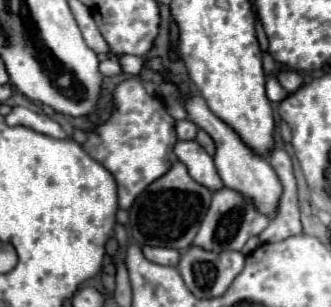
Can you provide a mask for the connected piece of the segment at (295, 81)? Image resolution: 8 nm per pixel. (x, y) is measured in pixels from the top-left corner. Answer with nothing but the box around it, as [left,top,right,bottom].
[277,70,303,94]

